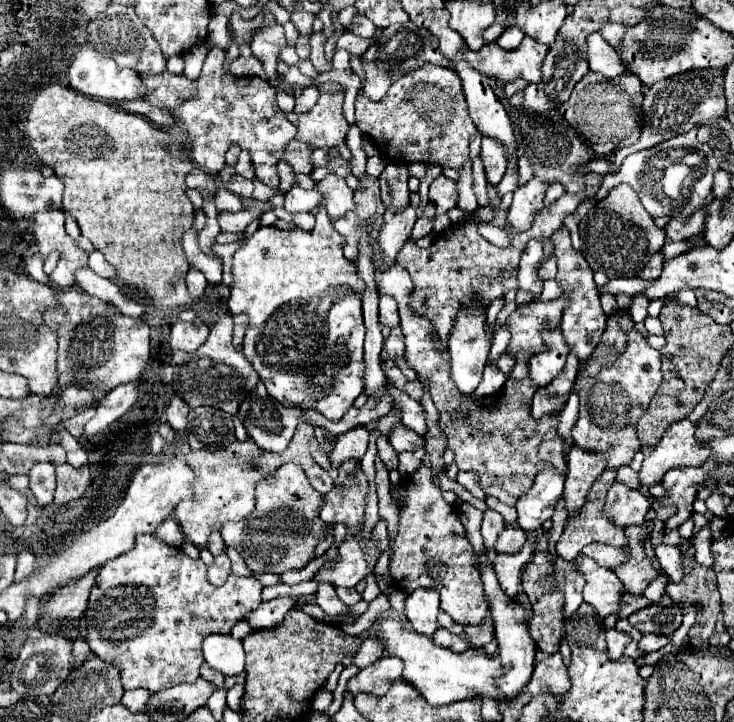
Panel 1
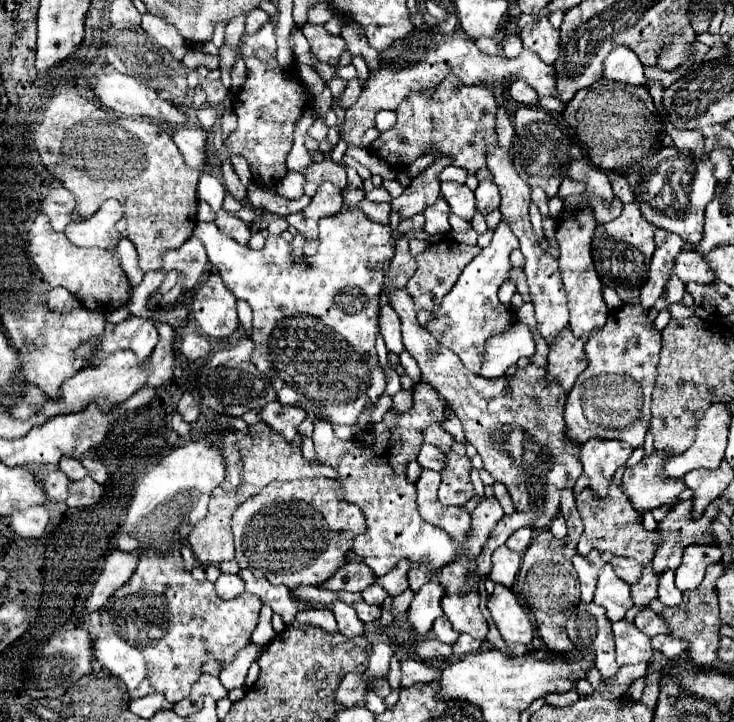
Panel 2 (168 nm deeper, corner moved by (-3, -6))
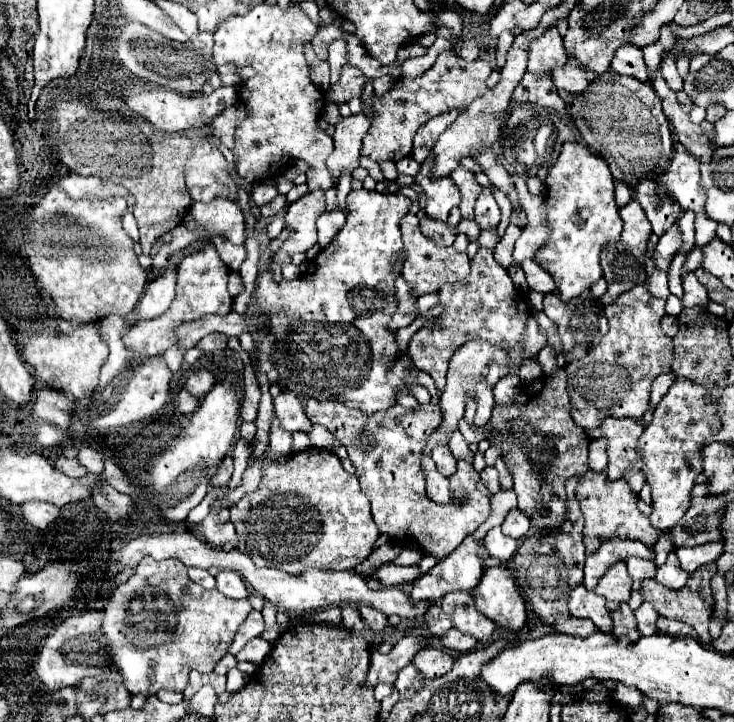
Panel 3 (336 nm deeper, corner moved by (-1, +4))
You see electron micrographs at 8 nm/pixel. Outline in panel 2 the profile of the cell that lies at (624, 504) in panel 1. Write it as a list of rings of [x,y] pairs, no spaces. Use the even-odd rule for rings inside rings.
[[[653,452],[651,458],[641,460],[637,466],[627,468],[623,474],[621,488],[639,516],[663,504],[675,506],[679,502],[679,494],[685,490],[681,480],[667,480],[667,476],[659,472],[665,462],[667,456]]]

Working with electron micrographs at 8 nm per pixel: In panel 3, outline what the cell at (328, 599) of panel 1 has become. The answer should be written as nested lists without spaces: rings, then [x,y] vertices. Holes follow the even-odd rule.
[[[343,606],[343,626],[347,626],[353,632],[363,632],[365,630],[365,620],[361,618],[359,610],[355,606]]]

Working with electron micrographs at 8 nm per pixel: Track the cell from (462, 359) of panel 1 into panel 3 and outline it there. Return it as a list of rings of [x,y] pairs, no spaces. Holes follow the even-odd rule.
[[[479,248],[477,256],[471,260],[469,278],[465,278],[465,282],[445,286],[445,290],[439,290],[439,296],[441,304],[445,304],[445,312],[441,314],[441,330],[431,332],[429,326],[425,326],[415,332],[409,346],[413,364],[431,376],[438,390],[442,391],[446,385],[446,373],[453,352],[469,340],[485,340],[507,352],[507,370],[501,370],[497,364],[489,368],[485,376],[485,384],[489,388],[493,388],[501,378],[515,374],[521,364],[523,332],[529,320],[529,300],[527,296],[521,296],[521,290],[513,286],[507,268],[495,262],[493,252],[487,248]]]

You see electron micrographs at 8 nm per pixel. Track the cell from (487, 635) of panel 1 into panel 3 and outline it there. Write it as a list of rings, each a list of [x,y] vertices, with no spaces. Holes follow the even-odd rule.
[[[451,628],[449,632],[445,632],[441,636],[441,644],[449,650],[455,650],[455,652],[469,652],[477,646],[477,640],[473,636],[467,636],[467,634],[461,634],[457,628]]]

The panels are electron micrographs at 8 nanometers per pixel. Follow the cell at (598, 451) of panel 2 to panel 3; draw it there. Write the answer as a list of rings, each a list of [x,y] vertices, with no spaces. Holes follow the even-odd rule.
[[[605,418],[601,428],[605,432],[605,440],[609,442],[609,450],[607,450],[609,480],[623,478],[625,472],[631,472],[631,470],[639,472],[645,466],[641,460],[641,454],[637,454],[637,440],[645,430],[643,420]]]

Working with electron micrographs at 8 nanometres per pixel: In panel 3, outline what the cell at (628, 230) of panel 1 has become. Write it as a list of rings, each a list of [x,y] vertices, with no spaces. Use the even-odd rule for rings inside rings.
[[[629,202],[627,206],[623,206],[619,210],[621,214],[621,220],[623,220],[623,234],[621,234],[621,240],[615,242],[615,244],[609,244],[605,250],[603,250],[603,256],[601,256],[601,266],[603,266],[603,276],[607,280],[607,292],[601,296],[601,302],[603,304],[609,304],[613,302],[619,294],[631,290],[633,286],[645,282],[647,274],[645,274],[645,266],[643,266],[643,260],[645,260],[645,248],[647,248],[647,240],[651,236],[651,224],[643,212],[643,208],[639,206],[639,202]]]

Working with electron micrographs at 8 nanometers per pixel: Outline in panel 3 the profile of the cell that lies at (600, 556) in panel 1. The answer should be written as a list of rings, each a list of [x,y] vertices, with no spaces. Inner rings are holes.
[[[629,558],[627,560],[627,568],[629,568],[631,580],[653,578],[655,572],[657,572],[657,566],[651,560],[641,560],[641,558]]]

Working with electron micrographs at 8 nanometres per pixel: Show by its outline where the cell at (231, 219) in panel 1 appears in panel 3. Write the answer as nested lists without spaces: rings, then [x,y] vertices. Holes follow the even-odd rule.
[[[213,198],[211,202],[195,202],[191,206],[193,218],[199,226],[223,236],[233,244],[243,244],[245,222],[239,206],[227,198]]]

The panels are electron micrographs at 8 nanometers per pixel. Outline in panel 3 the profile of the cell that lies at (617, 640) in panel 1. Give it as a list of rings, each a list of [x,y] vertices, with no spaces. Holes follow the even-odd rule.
[[[623,603],[617,612],[611,613],[612,630],[616,636],[629,636],[629,640],[635,642],[641,636],[637,629],[634,611],[628,603]]]

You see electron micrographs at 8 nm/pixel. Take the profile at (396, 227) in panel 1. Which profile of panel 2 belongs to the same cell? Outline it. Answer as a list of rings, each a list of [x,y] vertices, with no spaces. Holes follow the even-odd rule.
[[[435,160],[419,178],[413,178],[413,182],[405,188],[405,192],[391,200],[391,212],[399,212],[401,220],[407,220],[425,208],[429,208],[439,198],[439,178],[437,174],[449,166],[451,160]]]

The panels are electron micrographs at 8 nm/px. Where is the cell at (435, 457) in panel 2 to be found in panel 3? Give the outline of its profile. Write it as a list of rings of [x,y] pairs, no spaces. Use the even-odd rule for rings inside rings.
[[[435,446],[433,452],[431,452],[431,458],[433,458],[437,470],[439,470],[443,476],[451,478],[451,476],[455,474],[455,470],[457,470],[457,460],[455,460],[455,456],[451,454],[451,450],[449,450],[447,446]]]

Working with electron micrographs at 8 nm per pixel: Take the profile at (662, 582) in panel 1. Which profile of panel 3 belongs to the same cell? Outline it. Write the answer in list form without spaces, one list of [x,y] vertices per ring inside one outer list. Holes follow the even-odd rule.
[[[669,552],[667,562],[657,568],[657,576],[655,576],[655,580],[657,580],[659,584],[663,584],[663,586],[667,586],[667,588],[673,588],[673,590],[683,588],[685,582],[687,582],[687,578],[689,578],[689,574],[681,568],[679,558],[677,558],[675,552]]]

